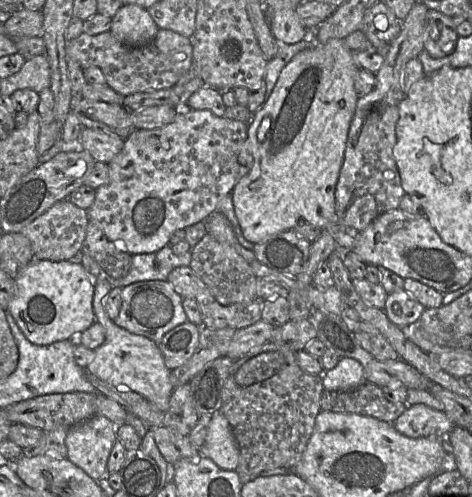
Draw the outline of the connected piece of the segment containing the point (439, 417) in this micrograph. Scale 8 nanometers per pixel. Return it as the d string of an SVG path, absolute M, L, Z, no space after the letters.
M425 404L408 405L392 424L401 434L411 438L438 439L445 439L455 425L445 411L436 410Z

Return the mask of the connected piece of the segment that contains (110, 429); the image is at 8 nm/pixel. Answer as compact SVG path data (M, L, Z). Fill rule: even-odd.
M96 414L69 429L65 438L67 458L98 481L108 472L108 459L116 439L114 422Z

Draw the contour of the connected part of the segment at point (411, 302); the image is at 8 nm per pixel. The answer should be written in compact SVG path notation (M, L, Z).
M402 289L387 295L383 311L394 325L403 328L417 322L425 309L410 293Z

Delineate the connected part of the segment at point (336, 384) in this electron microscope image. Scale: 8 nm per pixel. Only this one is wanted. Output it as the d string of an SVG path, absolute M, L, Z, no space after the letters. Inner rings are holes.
M340 358L337 365L324 371L322 383L325 391L341 391L356 388L366 381L361 363L353 358Z

